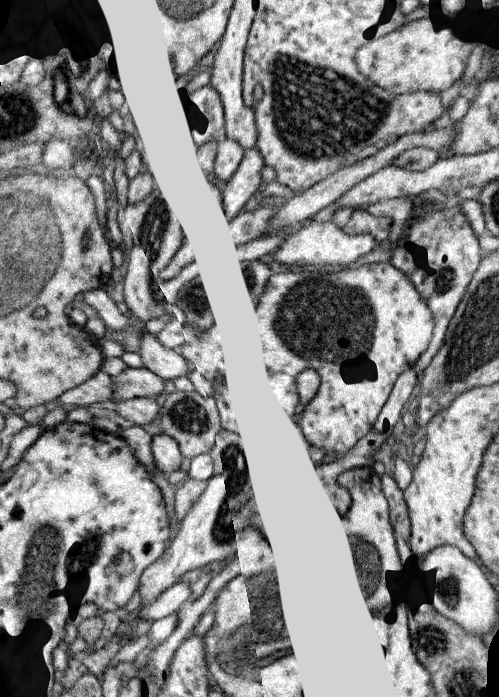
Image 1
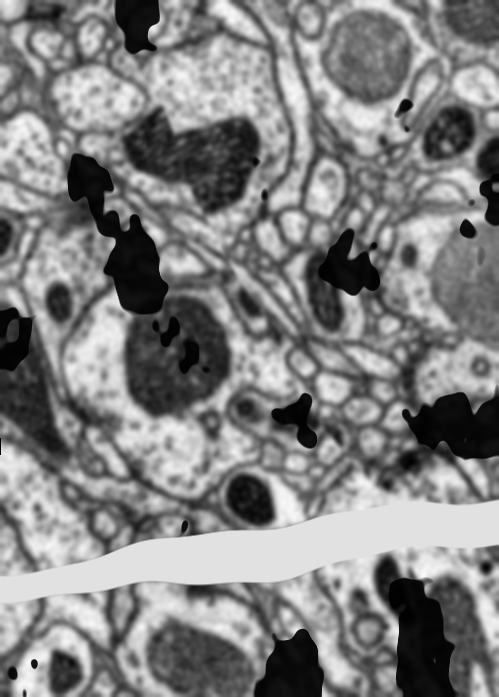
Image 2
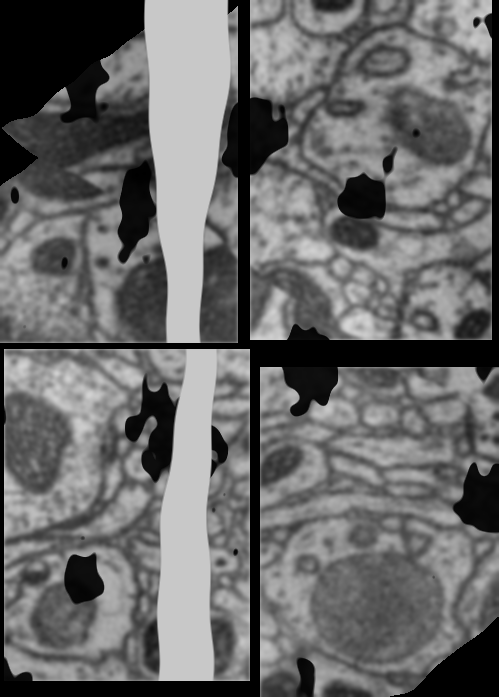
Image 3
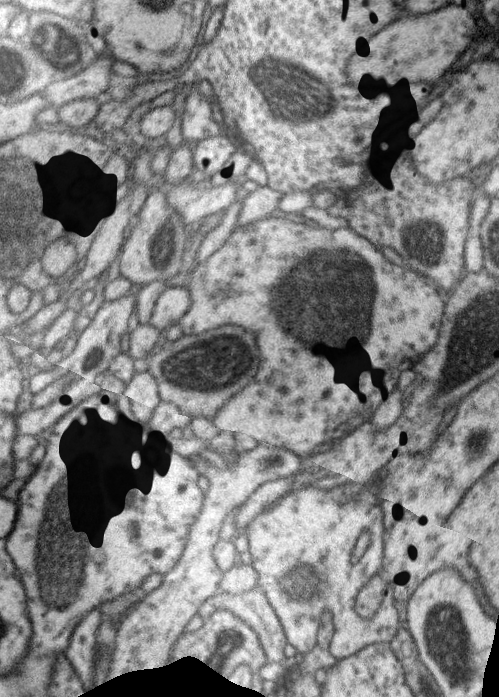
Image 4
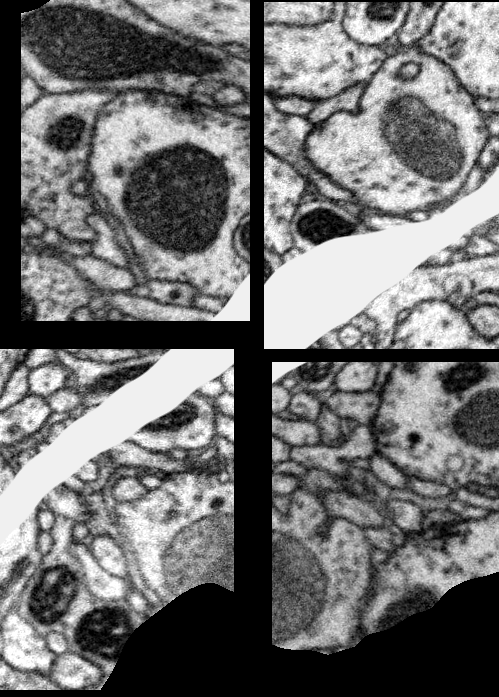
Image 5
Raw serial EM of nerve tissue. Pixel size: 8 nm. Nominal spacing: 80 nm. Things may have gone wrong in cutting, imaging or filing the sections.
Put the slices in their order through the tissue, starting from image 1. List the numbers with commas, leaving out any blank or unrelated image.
1, 2, 5, 3, 4

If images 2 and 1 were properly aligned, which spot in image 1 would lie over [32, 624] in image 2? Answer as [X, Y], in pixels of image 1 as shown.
[474, 550]

